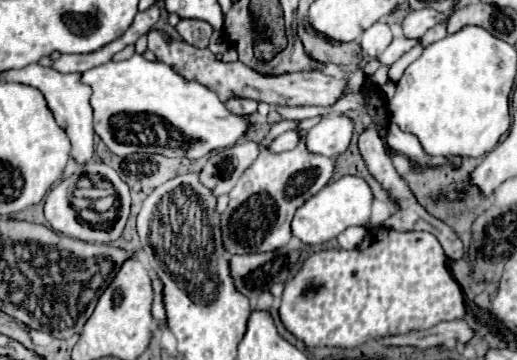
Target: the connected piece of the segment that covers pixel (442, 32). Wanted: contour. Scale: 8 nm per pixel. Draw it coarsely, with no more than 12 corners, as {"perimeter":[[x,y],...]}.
{"perimeter":[[438,23],[420,39],[422,47],[446,37],[446,23]]}

